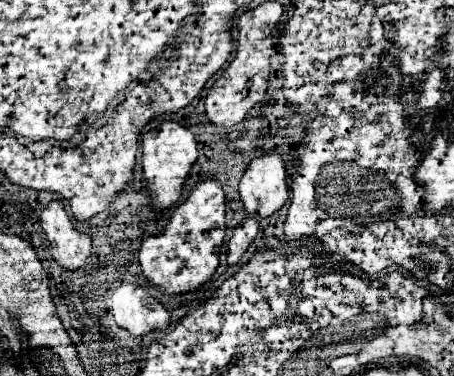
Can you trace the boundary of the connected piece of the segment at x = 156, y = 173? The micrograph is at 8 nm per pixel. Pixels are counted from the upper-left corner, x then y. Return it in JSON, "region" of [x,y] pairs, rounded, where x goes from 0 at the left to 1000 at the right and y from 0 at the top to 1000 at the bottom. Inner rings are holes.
{"region":[[[357,322],[348,343],[313,359],[313,444],[326,476],[326,503],[335,513],[335,545],[344,556],[366,556],[396,529],[401,487],[436,418],[427,359],[414,338],[392,322]]]}

